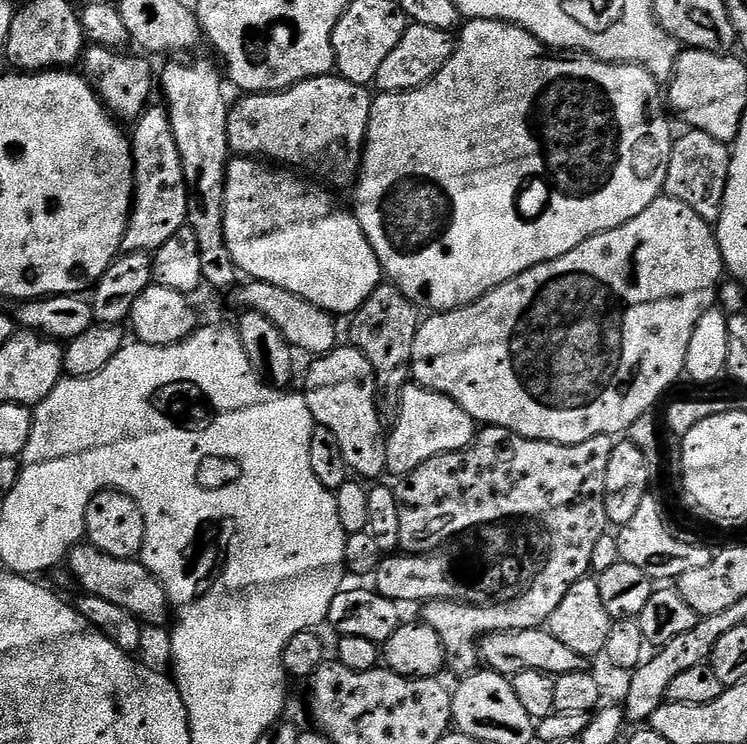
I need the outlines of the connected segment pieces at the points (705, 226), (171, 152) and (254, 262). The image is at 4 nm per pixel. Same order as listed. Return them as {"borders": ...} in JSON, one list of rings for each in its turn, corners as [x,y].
{"borders":[[[[661,194],[638,218],[630,218],[622,226],[597,236],[591,236],[582,242],[570,254],[562,254],[562,258],[554,258],[550,262],[542,262],[490,290],[473,304],[455,308],[449,312],[437,312],[429,315],[421,323],[418,334],[414,338],[414,354],[412,355],[411,379],[435,392],[454,398],[466,414],[484,426],[509,428],[520,436],[531,440],[549,440],[559,444],[581,444],[595,436],[612,436],[620,432],[627,433],[631,424],[638,421],[642,414],[656,408],[656,399],[675,382],[684,372],[686,350],[690,346],[690,334],[694,334],[694,326],[698,326],[698,318],[706,314],[716,304],[716,292],[720,289],[721,280],[725,279],[726,269],[720,253],[720,244],[716,241],[713,225],[706,223],[686,202],[678,202],[674,198]]],[[[149,107],[139,120],[135,121],[135,132],[131,135],[132,157],[136,162],[136,191],[132,197],[132,213],[128,216],[128,225],[122,245],[124,252],[155,253],[169,238],[174,238],[178,230],[188,222],[188,183],[184,180],[184,167],[174,140],[171,118],[167,107]]],[[[233,159],[228,165],[224,187],[226,246],[232,261],[243,275],[245,272],[245,277],[282,286],[282,290],[290,290],[290,294],[298,294],[298,298],[306,298],[306,302],[314,302],[314,306],[327,312],[351,314],[380,287],[382,269],[355,215],[349,209],[347,212],[339,208],[331,194],[327,187],[311,179],[269,166],[259,159]]]]}

